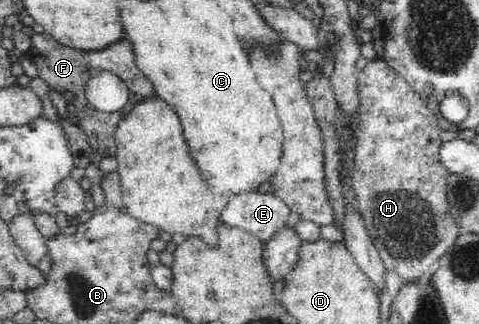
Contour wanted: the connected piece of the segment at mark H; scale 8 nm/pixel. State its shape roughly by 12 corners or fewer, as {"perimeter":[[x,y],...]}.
{"perimeter":[[386,61],[358,75],[351,183],[404,283],[461,236],[438,116]]}

